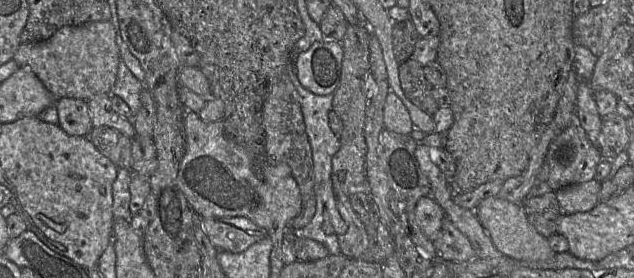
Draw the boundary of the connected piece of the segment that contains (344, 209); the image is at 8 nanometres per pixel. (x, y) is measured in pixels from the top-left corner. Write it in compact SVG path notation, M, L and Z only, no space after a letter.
M338 196L337 208L348 226L346 233L339 236L341 253L352 259L362 258L369 248L366 227L351 207L349 196Z

